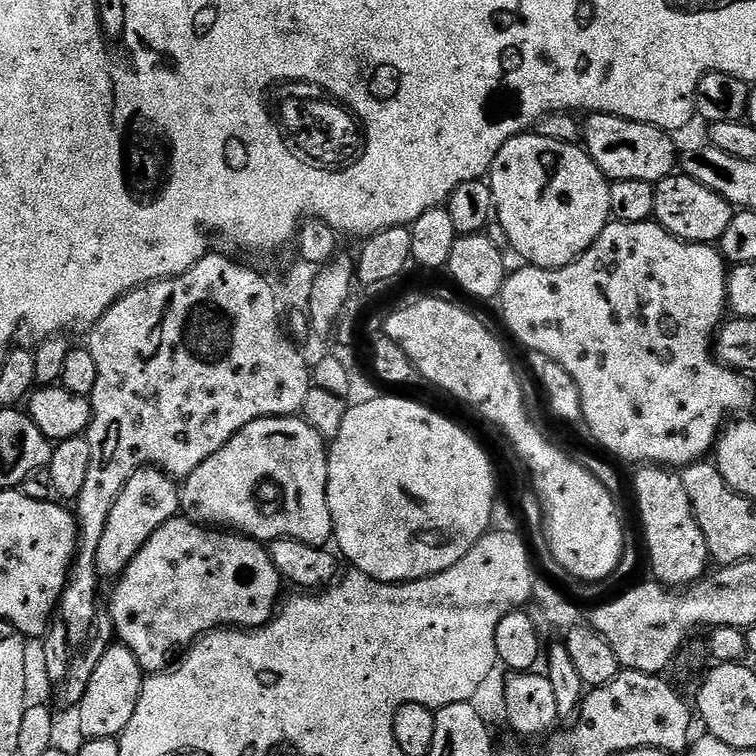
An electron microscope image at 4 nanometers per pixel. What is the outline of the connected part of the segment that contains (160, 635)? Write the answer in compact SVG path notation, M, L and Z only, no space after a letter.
M187 518L158 526L158 530L150 534L150 542L138 550L134 562L126 566L114 587L106 612L112 617L115 639L131 650L148 674L173 667L178 658L208 632L218 628L261 628L276 614L282 600L280 575L261 541L231 530L213 530Z

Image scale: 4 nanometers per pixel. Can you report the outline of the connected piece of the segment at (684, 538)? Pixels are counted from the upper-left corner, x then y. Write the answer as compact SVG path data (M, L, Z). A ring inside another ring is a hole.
M644 466L636 476L636 508L644 523L648 560L657 581L665 586L691 586L709 571L710 557L706 534L698 526L683 475L663 466Z

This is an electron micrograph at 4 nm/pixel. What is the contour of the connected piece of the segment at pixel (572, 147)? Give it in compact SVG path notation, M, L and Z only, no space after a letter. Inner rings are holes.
M535 134L516 136L498 150L498 158L492 163L490 183L496 203L494 216L502 230L506 230L506 238L510 238L511 251L517 252L524 259L521 261L533 268L565 268L573 264L612 220L610 181L587 151L575 144L554 142L554 138Z

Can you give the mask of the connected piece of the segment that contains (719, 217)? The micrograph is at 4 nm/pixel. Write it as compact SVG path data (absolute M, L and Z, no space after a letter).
M673 174L657 182L654 194L655 223L661 224L674 238L686 241L687 244L715 245L726 234L734 215L732 203L714 190L706 190L702 182L683 174Z

